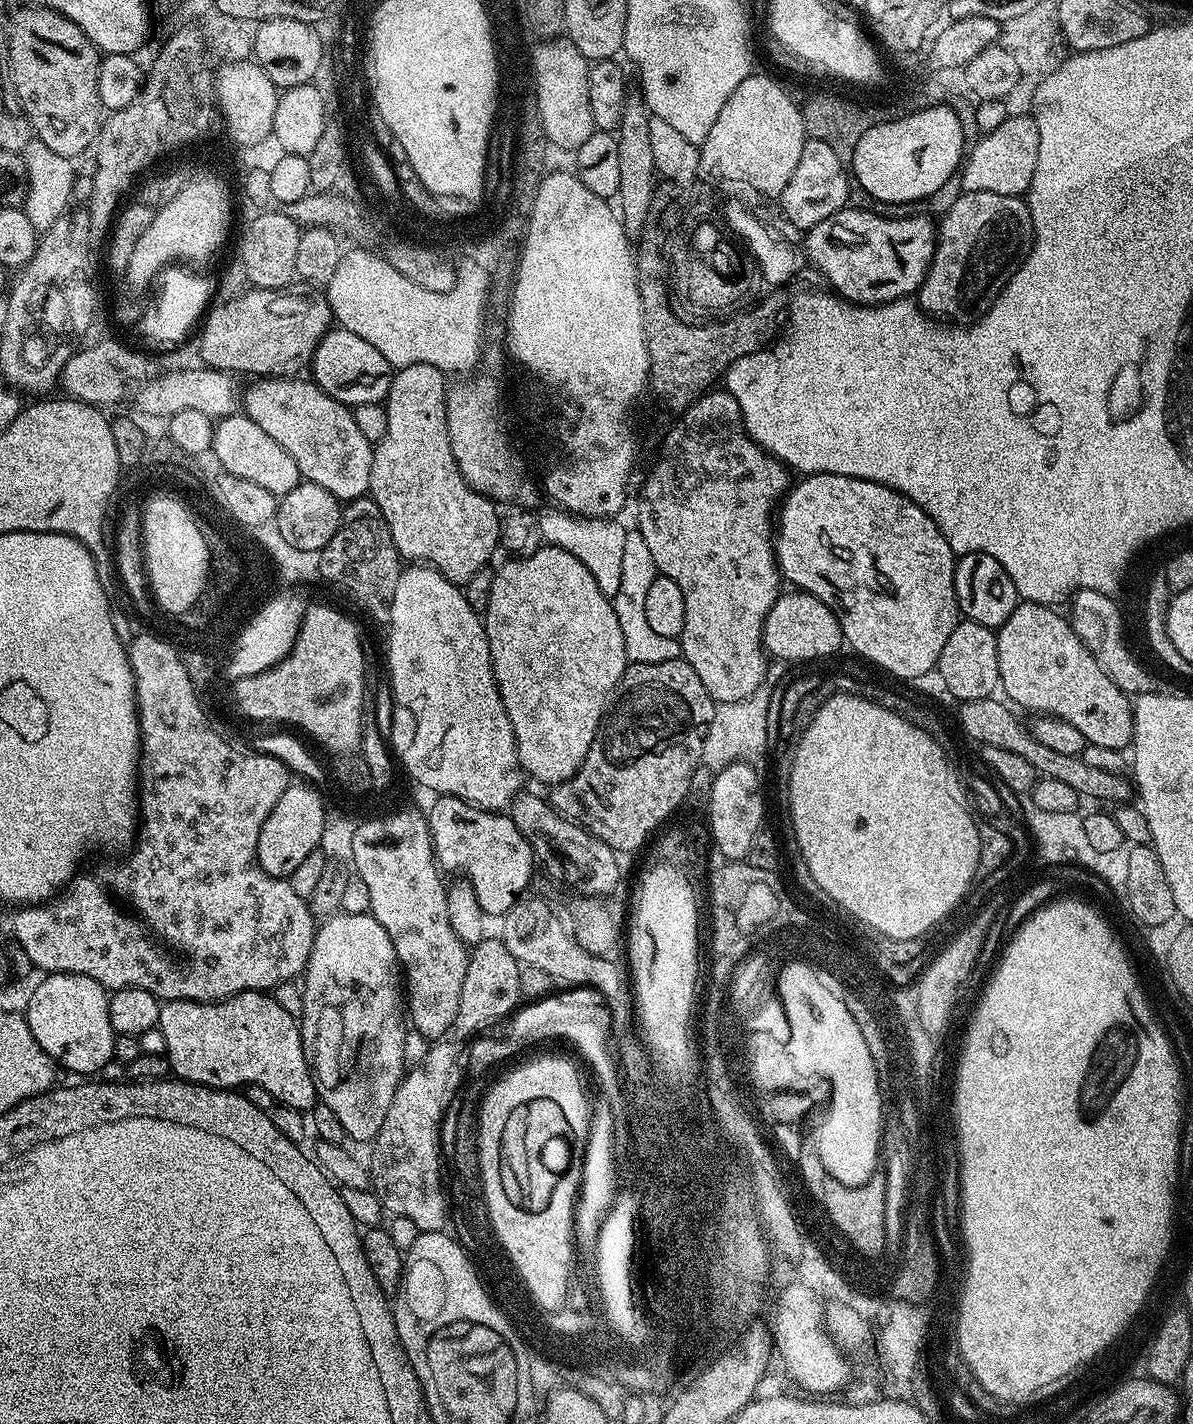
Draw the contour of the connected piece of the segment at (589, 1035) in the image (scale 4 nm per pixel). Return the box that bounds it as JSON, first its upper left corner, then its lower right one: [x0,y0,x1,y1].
[514,986,612,1063]

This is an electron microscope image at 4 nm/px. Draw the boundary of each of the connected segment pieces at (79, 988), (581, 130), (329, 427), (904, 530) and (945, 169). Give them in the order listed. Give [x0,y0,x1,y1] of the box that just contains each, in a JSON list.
[[26,972,116,1073],[534,38,596,149],[242,378,374,502],[774,472,958,680],[854,103,966,204]]

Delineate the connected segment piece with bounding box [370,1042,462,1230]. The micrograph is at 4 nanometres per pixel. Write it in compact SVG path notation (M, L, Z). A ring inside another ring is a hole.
M448 1042L433 1043L426 1056L405 1071L394 1102L390 1102L390 1110L386 1110L386 1122L382 1122L382 1130L378 1130L370 1144L370 1184L383 1204L383 1211L410 1218L421 1230L434 1228L434 1216L443 1213L434 1156L434 1112L442 1110L442 1096L436 1096L436 1078L448 1078L448 1064L462 1057L455 1043L444 1043Z

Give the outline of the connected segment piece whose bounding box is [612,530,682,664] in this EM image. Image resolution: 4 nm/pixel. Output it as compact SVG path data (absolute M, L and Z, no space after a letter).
M629 530L622 557L622 586L618 586L618 594L612 600L612 605L618 614L618 624L622 629L623 642L631 663L653 664L676 660L682 654L679 639L665 638L662 634L655 633L647 623L646 590L650 590L650 582L654 582L656 575L656 563L654 558L650 558L650 550L646 550L642 534L639 530Z

